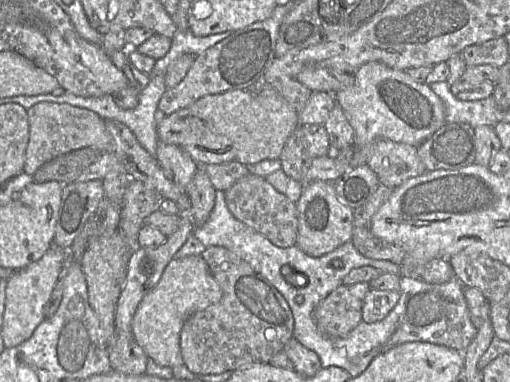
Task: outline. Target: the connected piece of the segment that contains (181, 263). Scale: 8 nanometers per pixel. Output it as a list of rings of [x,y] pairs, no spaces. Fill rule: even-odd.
[[[202,255],[173,258],[157,285],[145,295],[132,319],[132,333],[149,359],[159,366],[184,365],[180,333],[187,318],[220,301],[222,290]]]

